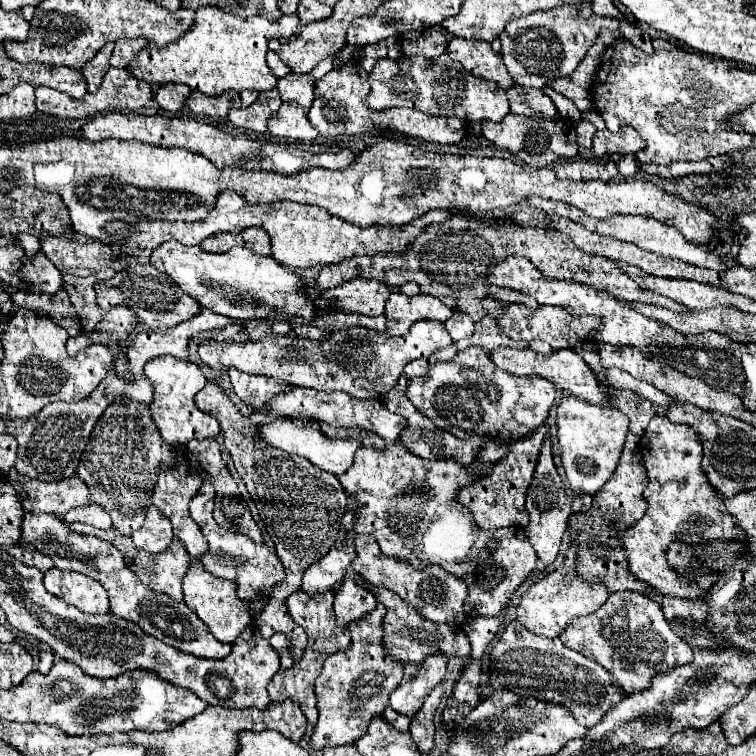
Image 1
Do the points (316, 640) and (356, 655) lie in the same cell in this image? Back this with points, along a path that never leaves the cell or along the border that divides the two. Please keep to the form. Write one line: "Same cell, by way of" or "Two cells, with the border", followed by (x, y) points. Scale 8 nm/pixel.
Two cells, with the border (314, 725), (317, 725), (318, 720), (315, 682), (319, 674), (321, 674), (325, 660), (329, 656), (347, 651), (350, 648), (351, 637), (349, 629)

